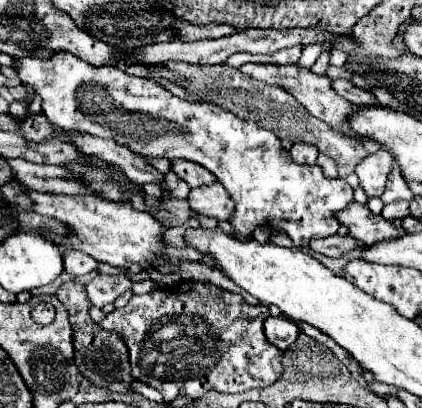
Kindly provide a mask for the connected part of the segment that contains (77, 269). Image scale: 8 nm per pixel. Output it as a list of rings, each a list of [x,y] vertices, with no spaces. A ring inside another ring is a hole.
[[[67,248],[63,250],[63,272],[67,276],[83,276],[83,274],[89,274],[97,268],[97,260],[87,256],[85,252],[79,252],[79,250],[73,250],[73,248]]]

